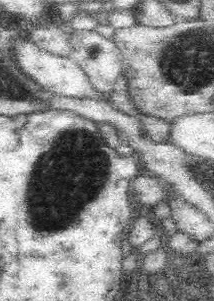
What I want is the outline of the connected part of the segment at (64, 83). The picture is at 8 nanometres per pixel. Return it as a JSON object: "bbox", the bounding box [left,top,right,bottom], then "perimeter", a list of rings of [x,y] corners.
{"bbox":[18,39,106,98],"perimeter":[[[28,39],[18,43],[18,50],[23,71],[27,71],[27,75],[37,79],[47,90],[75,98],[106,98],[95,90],[91,79],[68,56],[50,54]]]}

